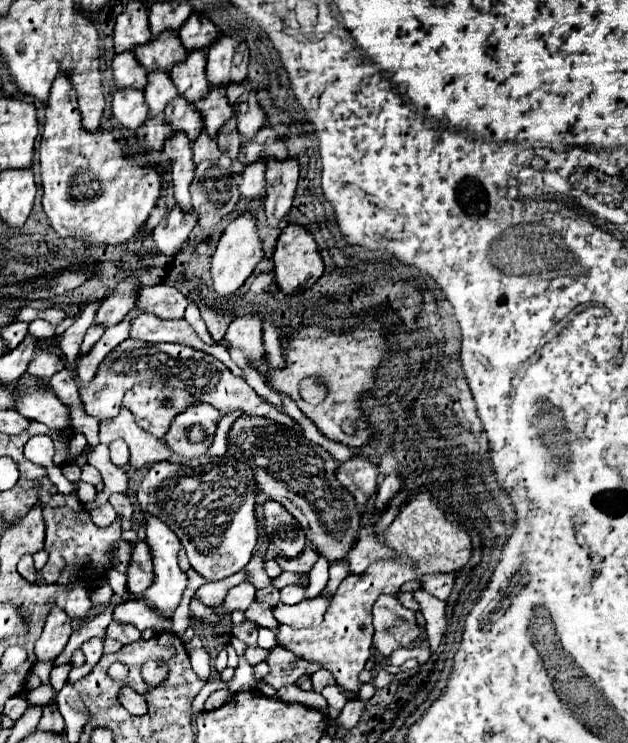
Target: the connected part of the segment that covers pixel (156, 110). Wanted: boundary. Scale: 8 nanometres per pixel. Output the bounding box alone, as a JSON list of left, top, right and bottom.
[145,72,177,116]

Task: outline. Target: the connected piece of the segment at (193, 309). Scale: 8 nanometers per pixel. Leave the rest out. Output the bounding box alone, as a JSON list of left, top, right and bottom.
[184,303,218,345]

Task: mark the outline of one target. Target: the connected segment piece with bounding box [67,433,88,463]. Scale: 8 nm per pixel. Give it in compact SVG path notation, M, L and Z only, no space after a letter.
M77 433L71 438L68 463L73 463L86 449L87 440L84 435Z

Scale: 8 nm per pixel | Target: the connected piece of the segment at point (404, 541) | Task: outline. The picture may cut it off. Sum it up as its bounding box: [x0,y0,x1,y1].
[275,494,471,692]

